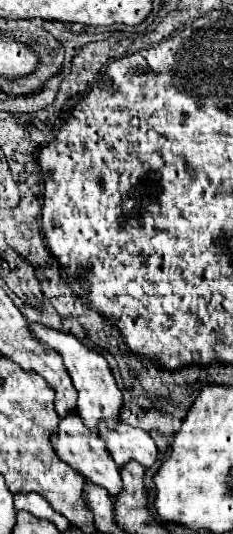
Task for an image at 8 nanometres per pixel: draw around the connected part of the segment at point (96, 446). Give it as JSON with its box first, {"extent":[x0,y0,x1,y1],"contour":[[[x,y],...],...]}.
{"extent":[53,413,123,497],"contour":[[[69,413],[65,419],[59,421],[59,433],[53,435],[53,447],[55,447],[55,453],[61,457],[61,461],[71,465],[75,471],[79,471],[87,481],[99,487],[105,487],[111,497],[117,497],[121,493],[123,485],[119,479],[119,467],[115,465],[115,461],[111,461],[111,453],[107,453],[107,445],[103,445],[103,439],[99,437],[99,433],[87,429],[79,421],[79,415]]]}

